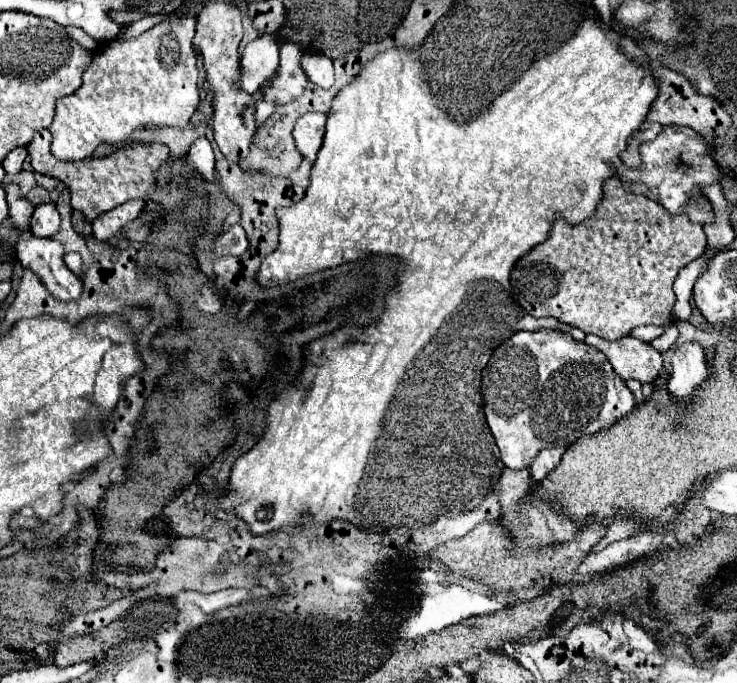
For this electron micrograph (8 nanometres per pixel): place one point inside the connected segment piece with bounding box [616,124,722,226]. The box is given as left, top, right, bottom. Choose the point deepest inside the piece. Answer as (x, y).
(677, 165)

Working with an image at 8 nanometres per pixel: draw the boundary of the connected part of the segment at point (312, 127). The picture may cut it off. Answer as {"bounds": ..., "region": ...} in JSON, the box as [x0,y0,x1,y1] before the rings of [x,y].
{"bounds":[292,114,326,164],"region":[[[306,114],[306,116],[298,118],[296,120],[296,126],[294,126],[292,134],[296,148],[312,164],[316,162],[318,150],[322,146],[324,126],[326,126],[326,116],[324,118],[318,118],[314,114]]]}

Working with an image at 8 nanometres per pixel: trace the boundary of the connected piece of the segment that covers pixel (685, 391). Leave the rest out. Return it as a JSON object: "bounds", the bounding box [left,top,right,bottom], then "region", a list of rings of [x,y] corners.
{"bounds":[668,342,706,400],"region":[[[686,342],[676,348],[672,356],[672,376],[668,380],[668,390],[672,396],[688,400],[706,376],[706,354],[698,342]]]}

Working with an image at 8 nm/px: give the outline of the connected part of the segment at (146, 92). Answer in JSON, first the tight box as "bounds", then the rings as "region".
{"bounds":[50,16,200,162],"region":[[[184,16],[184,18],[172,18],[166,20],[138,38],[130,38],[128,42],[112,40],[104,42],[96,48],[94,58],[90,66],[84,72],[82,86],[56,102],[56,118],[50,126],[50,132],[54,136],[52,140],[52,154],[54,158],[62,162],[76,162],[86,160],[94,156],[96,148],[100,144],[108,146],[124,146],[134,142],[134,132],[156,126],[168,126],[176,130],[184,130],[190,124],[190,118],[198,110],[200,104],[200,92],[198,92],[198,54],[194,50],[194,26],[196,18]]]}

